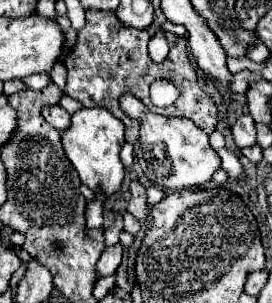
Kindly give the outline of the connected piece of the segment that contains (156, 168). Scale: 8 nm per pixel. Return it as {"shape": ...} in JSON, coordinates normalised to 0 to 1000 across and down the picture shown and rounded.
{"shape":[[[456,307],[441,320],[441,353],[463,380],[507,393],[515,459],[493,479],[500,531],[529,564],[537,591],[603,637],[669,624],[743,624],[779,591],[779,578],[816,551],[809,518],[765,472],[765,446],[735,432],[721,413],[706,413],[706,399],[662,386],[566,380],[485,307]]]}

